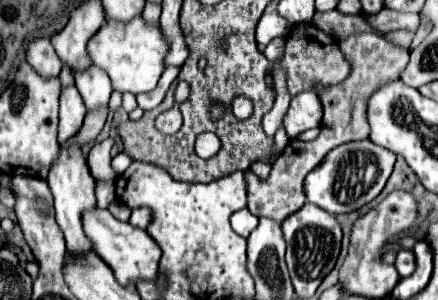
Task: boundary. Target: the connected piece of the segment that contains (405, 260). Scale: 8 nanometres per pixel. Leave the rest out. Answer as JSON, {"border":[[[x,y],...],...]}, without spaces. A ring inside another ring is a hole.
{"border":[[[401,250],[397,252],[397,260],[395,260],[395,268],[397,272],[405,278],[405,276],[411,276],[415,272],[415,254],[411,250]]]}

